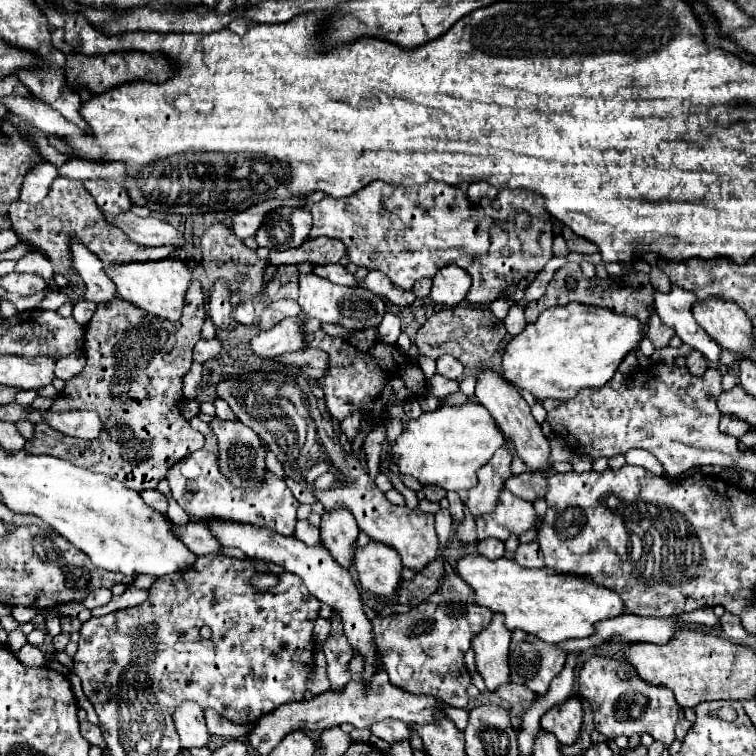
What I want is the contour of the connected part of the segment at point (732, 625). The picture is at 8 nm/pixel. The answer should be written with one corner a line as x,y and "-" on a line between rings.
725,613
725,615
719,619
719,623
721,623
723,635
725,635
729,641
739,641
739,639
747,637
747,631
745,631
743,625
739,623
739,619
735,619
735,615

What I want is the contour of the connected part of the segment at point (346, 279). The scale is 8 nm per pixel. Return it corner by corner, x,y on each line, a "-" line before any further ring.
343,263
317,265
313,273
315,273
315,275
319,275
319,277
329,279
331,283
339,283
339,285
359,285
359,283
361,283
353,273
349,273
349,271
345,269
345,265
343,265

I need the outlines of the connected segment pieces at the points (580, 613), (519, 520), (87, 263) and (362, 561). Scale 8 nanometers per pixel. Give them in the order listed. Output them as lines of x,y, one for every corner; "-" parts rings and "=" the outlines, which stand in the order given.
471,553
471,555
465,555
463,559
457,561
457,575
475,591
475,603
479,607
487,607
495,613
505,615
505,627
509,631
521,629
521,631
535,635
535,637
539,637
547,643
553,643
553,645
567,641
567,639
589,637
589,635
593,635
593,631
595,631
593,625
597,621
607,619
607,617
617,617
617,615
623,613
623,601
619,599
617,593
595,585
587,577
577,579
577,575
559,575
559,573
551,571
549,567
527,569
527,567
521,567
519,563
515,563
511,559
505,559
505,557
491,561
483,555
=
503,489
495,511
477,517
477,535
479,539
495,537
505,541
509,535
521,535
529,531
535,517
535,509
529,501
519,499
=
71,243
71,257
75,271
87,285
87,291
81,300
109,303
117,295
117,291
115,283
111,283
111,279
103,271
103,263
83,243
=
371,541
359,547
355,555
355,569
365,591
379,597
393,597
401,585
401,559
393,547

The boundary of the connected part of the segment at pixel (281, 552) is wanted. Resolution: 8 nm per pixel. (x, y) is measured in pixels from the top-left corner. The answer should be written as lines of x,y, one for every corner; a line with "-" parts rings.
221,519
219,523
209,523
207,529
211,531
211,535
215,535
215,539
219,539
219,543
223,547
237,547
249,559
267,559
271,563
281,565
285,571
301,577
301,581
311,591
311,595
315,595
319,601
327,603
329,607
333,607
341,615
345,635
351,643
351,647
355,649
357,655
365,657
365,671
361,673
361,679
371,681
371,677
377,673
377,669
373,665
377,653
375,653
371,623
369,623
367,615
363,613
363,601
361,601
359,589
355,587
355,583
351,579
351,573
345,567
341,567
339,563
335,563
335,559
331,557
331,553
323,545
309,547
295,537
285,537
285,535
273,533
267,527
251,527
247,523
227,523
225,519

